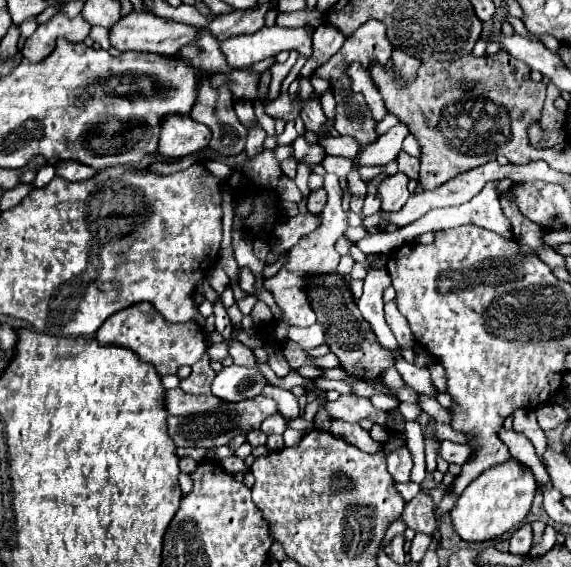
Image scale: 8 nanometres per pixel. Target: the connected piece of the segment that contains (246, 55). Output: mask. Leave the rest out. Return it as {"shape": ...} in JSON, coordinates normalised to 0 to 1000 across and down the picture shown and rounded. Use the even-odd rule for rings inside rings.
{"shape":[[[462,46],[448,60],[410,63],[385,78],[403,120],[438,120],[441,113],[483,99],[487,92],[518,88],[529,102],[546,102],[546,60],[532,49]]]}

